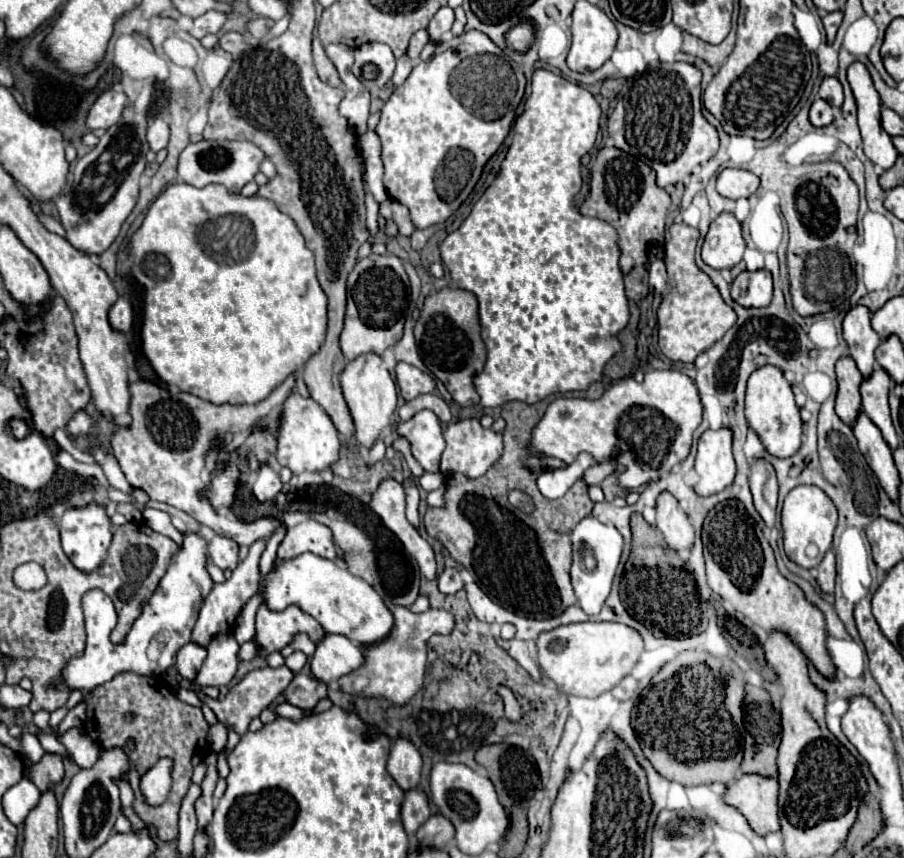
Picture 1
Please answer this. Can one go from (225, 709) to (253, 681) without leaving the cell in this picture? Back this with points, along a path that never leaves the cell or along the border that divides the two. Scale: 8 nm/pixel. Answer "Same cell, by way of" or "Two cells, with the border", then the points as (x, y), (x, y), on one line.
Same cell, by way of (227, 702)

